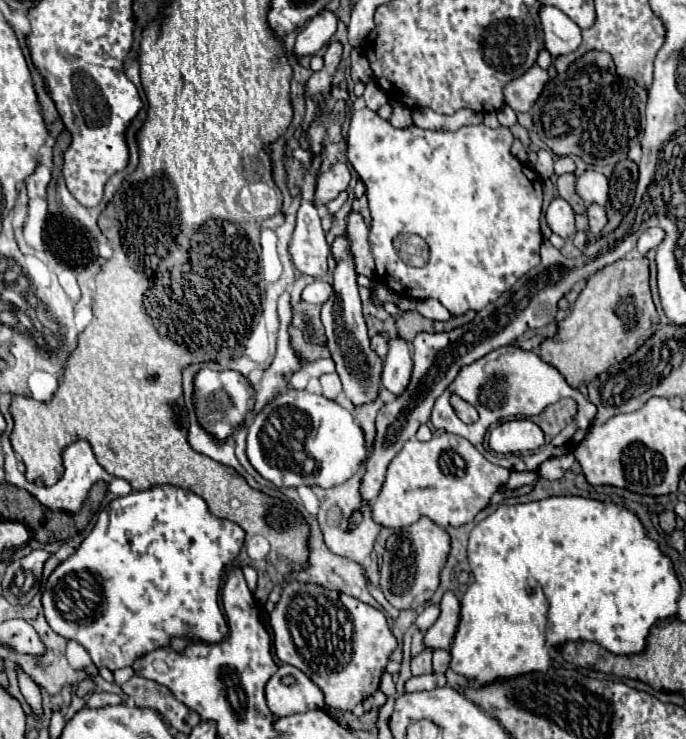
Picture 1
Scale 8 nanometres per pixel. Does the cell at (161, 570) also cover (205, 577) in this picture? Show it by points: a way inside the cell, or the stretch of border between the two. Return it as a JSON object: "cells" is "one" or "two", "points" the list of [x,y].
{"cells":"one","points":[[199,564],[211,568]]}

